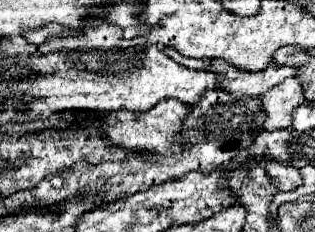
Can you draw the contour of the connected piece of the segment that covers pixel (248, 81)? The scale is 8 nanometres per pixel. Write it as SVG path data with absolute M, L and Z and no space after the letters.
M213 59L211 65L207 67L207 71L215 73L219 77L217 89L235 95L235 99L263 95L265 91L269 91L271 87L275 87L283 79L295 75L293 67L271 67L271 65L263 71L257 71L257 73L235 71L231 65L223 63L223 59Z

